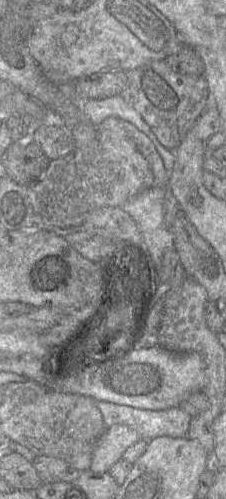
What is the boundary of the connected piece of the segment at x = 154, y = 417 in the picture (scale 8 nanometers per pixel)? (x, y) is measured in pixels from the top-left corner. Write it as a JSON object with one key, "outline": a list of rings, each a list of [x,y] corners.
{"outline":[[[96,401],[102,413],[106,428],[125,425],[137,430],[142,440],[150,441],[157,437],[187,437],[192,417],[180,407],[166,410],[146,410],[106,401]]]}

